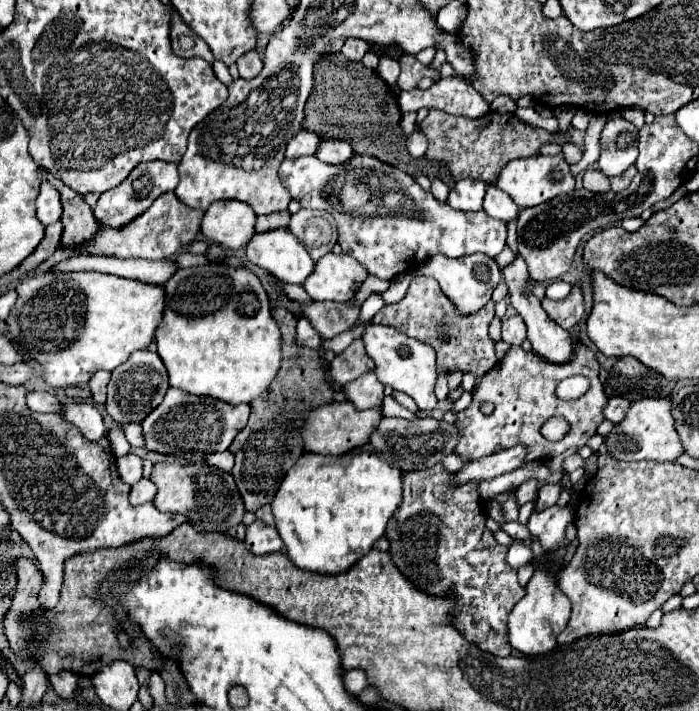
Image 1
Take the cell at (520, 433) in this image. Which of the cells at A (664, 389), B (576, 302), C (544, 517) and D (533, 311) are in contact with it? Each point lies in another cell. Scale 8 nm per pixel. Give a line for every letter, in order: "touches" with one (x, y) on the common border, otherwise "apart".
A: touches (604, 391)
B: apart
C: apart
D: touches (555, 363)

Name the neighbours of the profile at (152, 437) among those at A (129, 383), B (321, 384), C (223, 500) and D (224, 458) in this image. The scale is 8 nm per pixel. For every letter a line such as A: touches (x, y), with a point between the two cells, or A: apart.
A: touches (155, 406)
B: touches (243, 426)
C: touches (190, 462)
D: touches (215, 452)

